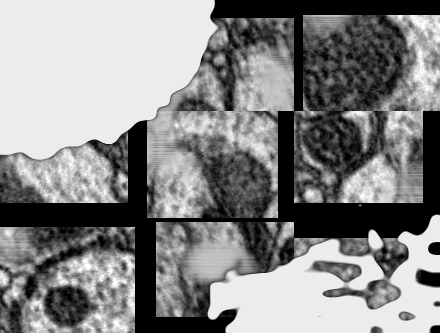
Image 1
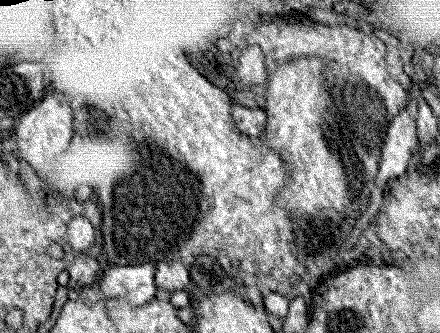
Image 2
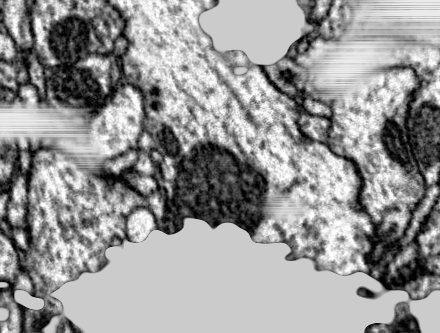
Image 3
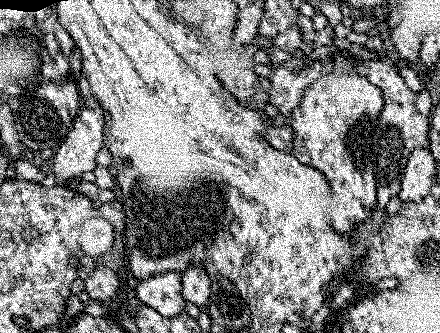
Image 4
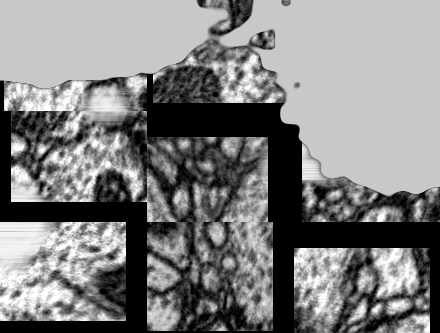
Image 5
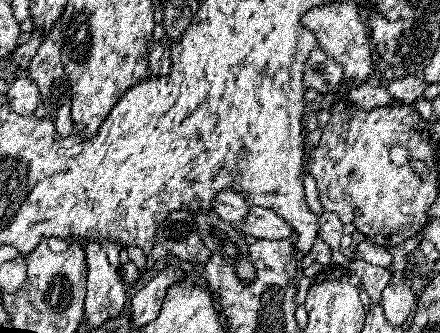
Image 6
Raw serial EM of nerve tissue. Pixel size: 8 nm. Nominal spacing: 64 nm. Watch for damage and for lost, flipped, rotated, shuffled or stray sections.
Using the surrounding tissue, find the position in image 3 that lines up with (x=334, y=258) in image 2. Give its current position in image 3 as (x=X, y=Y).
(x=398, y=264)

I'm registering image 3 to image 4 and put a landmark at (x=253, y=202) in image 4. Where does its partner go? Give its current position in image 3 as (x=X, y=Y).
(x=286, y=193)

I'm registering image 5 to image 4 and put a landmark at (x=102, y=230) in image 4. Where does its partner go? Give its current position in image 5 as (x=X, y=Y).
(x=210, y=225)

